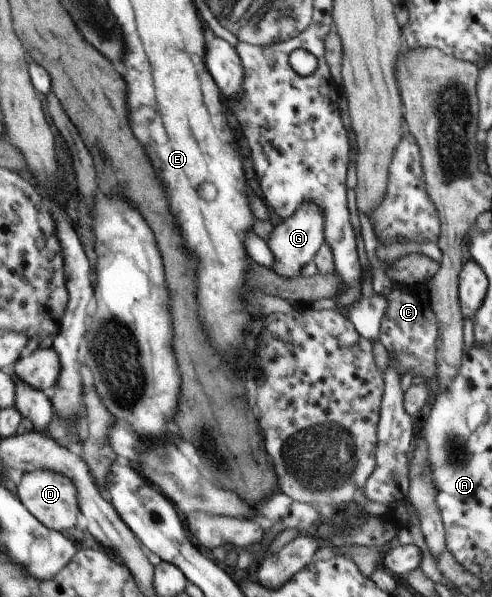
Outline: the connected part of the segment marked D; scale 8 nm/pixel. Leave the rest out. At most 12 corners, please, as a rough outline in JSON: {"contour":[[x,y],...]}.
{"contour":[[47,469],[25,473],[17,496],[56,531],[82,515],[76,481]]}

